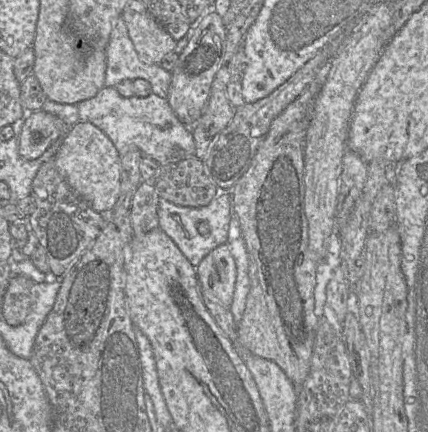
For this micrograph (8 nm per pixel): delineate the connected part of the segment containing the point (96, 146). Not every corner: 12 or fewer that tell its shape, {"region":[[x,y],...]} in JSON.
{"region":[[79,121],[59,142],[58,173],[100,214],[121,190],[121,156]]}

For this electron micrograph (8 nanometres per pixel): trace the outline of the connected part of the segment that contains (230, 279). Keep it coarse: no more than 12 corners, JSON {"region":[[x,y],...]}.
{"region":[[225,243],[196,267],[204,298],[229,308],[236,263]]}

